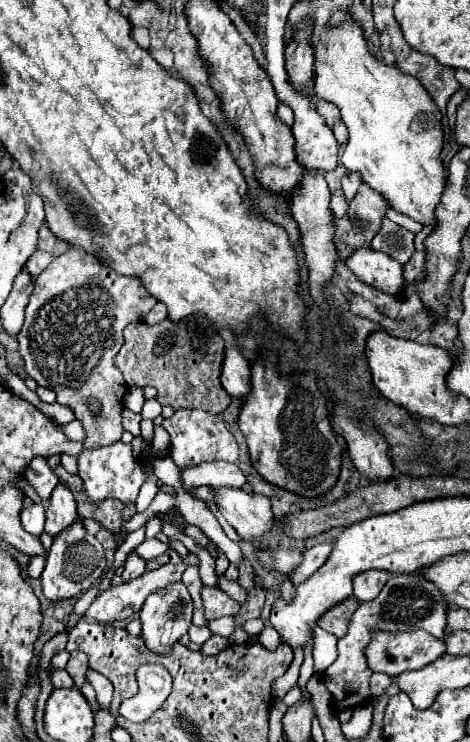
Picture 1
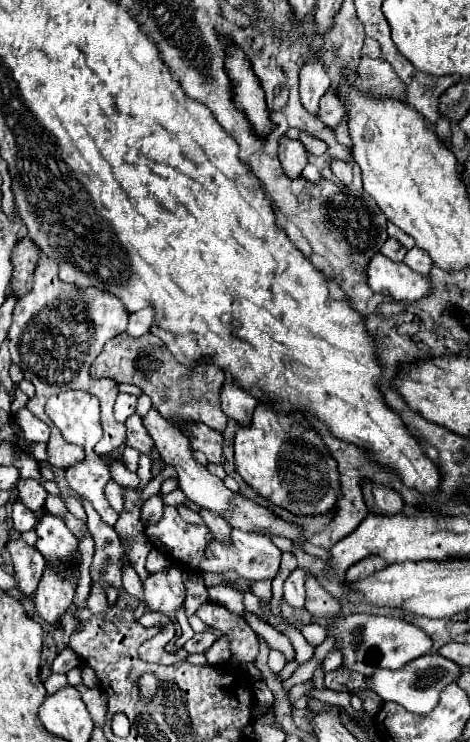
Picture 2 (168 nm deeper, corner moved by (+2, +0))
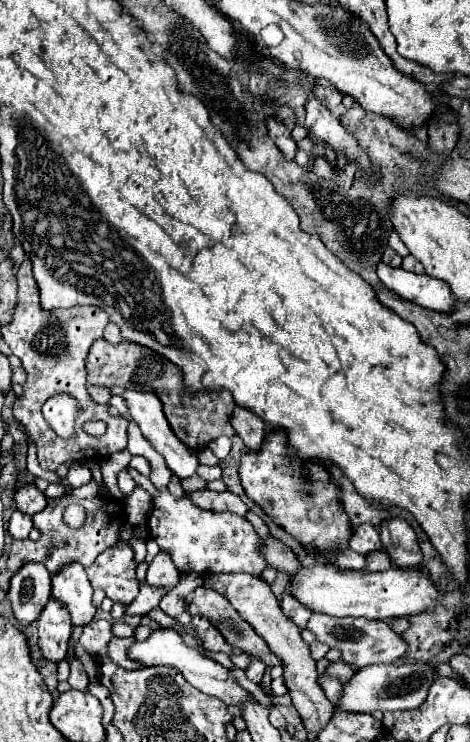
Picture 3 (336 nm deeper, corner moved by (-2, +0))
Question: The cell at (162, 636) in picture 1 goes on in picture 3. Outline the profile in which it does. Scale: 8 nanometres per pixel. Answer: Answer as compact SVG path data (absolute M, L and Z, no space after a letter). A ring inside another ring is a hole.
M160 553L154 557L154 561L148 567L146 573L146 583L152 587L164 587L164 589L174 589L176 583L180 581L180 571L174 567L172 559L168 553Z

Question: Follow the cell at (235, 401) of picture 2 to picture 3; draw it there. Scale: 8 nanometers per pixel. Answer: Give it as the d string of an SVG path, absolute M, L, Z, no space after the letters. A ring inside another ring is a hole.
M236 407L234 415L230 415L230 423L248 449L260 449L262 439L266 435L266 425L262 419L258 419L258 415L254 415L250 409Z

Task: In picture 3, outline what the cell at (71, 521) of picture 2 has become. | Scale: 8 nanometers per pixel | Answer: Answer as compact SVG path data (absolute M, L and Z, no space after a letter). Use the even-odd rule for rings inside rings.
M62 495L58 499L48 499L48 505L44 511L36 513L34 519L34 527L40 531L40 539L32 541L32 539L16 539L10 547L10 555L8 555L8 569L12 573L16 573L22 565L30 563L30 561L38 561L42 565L46 565L46 569L50 573L56 573L60 567L64 567L70 561L78 561L84 567L90 567L90 563L94 563L94 559L108 547L112 547L114 543L118 543L118 529L126 523L126 511L124 505L114 499L94 499L94 501L82 501L84 509L86 509L86 521L82 527L72 529L64 523L62 515L64 509L74 503L74 495Z

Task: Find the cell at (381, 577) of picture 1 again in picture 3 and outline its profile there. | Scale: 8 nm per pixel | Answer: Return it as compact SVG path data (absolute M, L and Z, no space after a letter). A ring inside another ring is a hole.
M374 551L366 555L366 571L386 571L390 567L392 567L392 561L386 551Z

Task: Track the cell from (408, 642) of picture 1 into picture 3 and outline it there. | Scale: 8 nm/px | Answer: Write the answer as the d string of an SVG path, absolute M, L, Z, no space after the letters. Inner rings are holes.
M314 613L308 621L308 629L316 635L318 641L326 643L332 649L342 651L342 659L354 669L362 669L374 663L394 663L406 657L408 643L402 635L392 631L388 623L376 619L358 619L358 617L330 617Z

